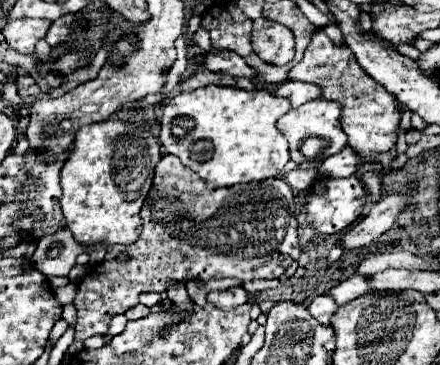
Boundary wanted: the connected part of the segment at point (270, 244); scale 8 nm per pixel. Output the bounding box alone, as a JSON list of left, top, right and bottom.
[75,154,299,340]

